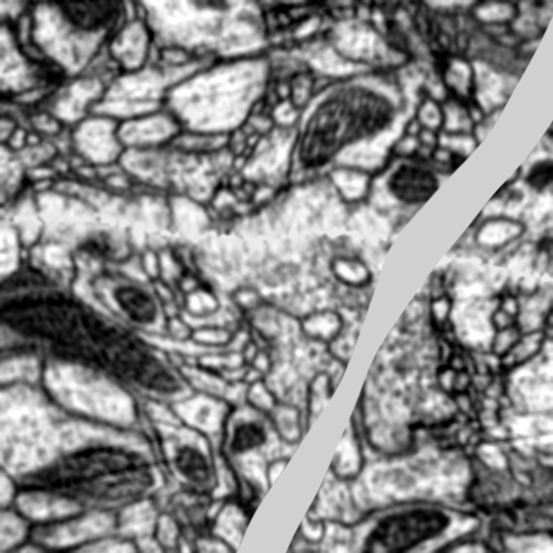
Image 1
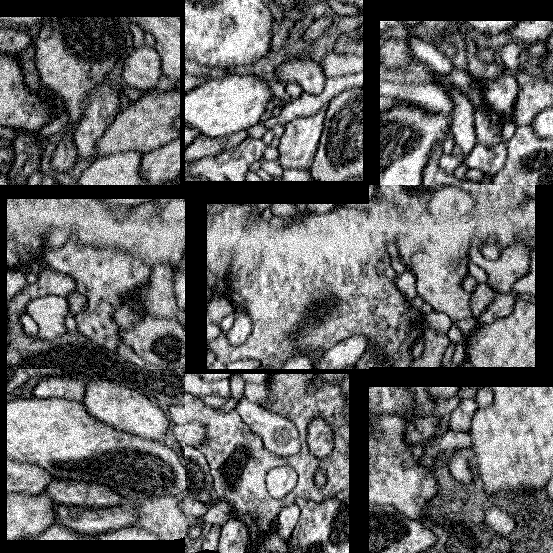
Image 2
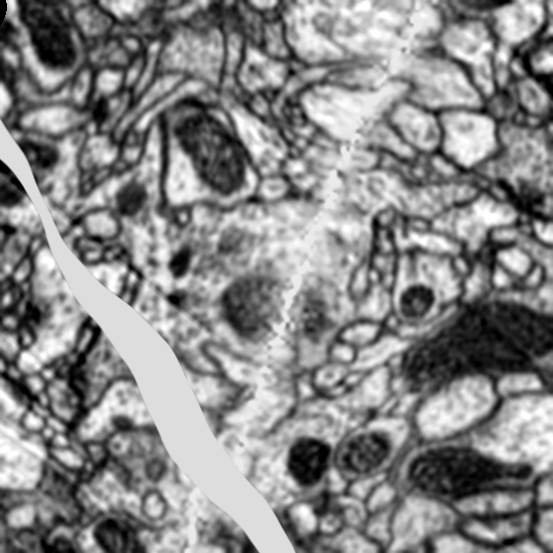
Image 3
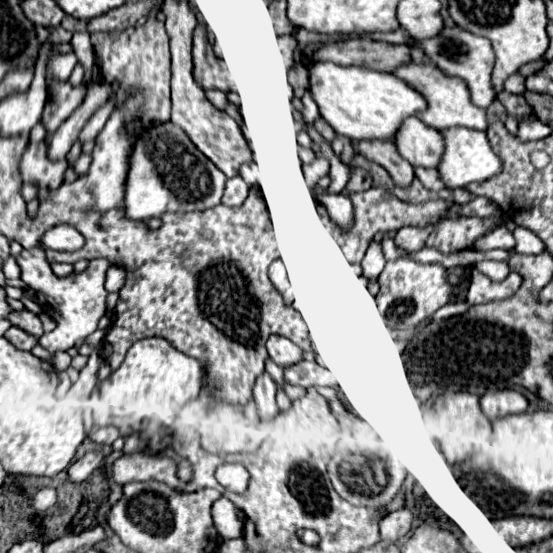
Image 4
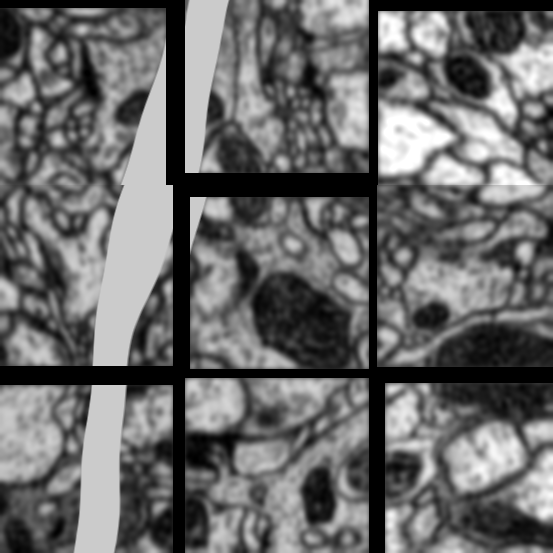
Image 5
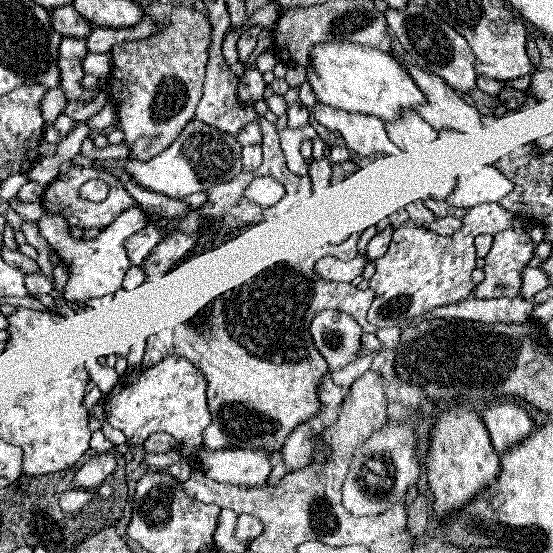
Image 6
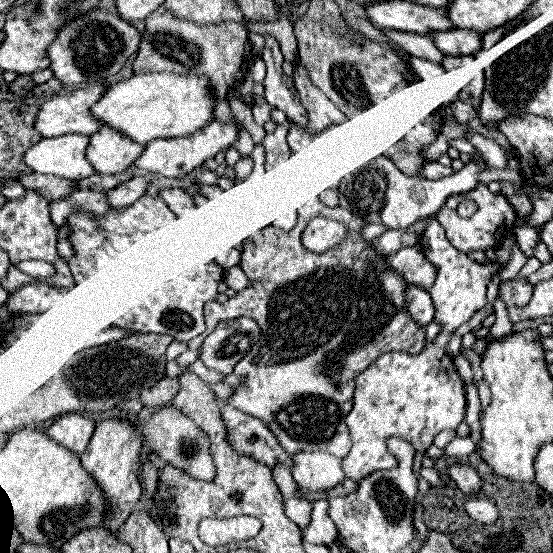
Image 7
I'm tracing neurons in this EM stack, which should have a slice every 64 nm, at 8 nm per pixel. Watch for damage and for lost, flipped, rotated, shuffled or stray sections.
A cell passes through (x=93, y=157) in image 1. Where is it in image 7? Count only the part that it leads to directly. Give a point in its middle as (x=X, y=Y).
(x=59, y=156)

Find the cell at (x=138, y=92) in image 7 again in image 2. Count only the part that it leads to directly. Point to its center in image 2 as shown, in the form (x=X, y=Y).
(x=220, y=107)

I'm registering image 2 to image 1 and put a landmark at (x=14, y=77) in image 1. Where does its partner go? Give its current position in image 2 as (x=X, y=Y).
(x=26, y=110)

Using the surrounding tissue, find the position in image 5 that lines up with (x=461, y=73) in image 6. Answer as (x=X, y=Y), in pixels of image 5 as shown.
(x=505, y=98)

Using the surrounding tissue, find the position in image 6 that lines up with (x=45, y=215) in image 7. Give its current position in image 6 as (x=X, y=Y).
(x=492, y=242)

